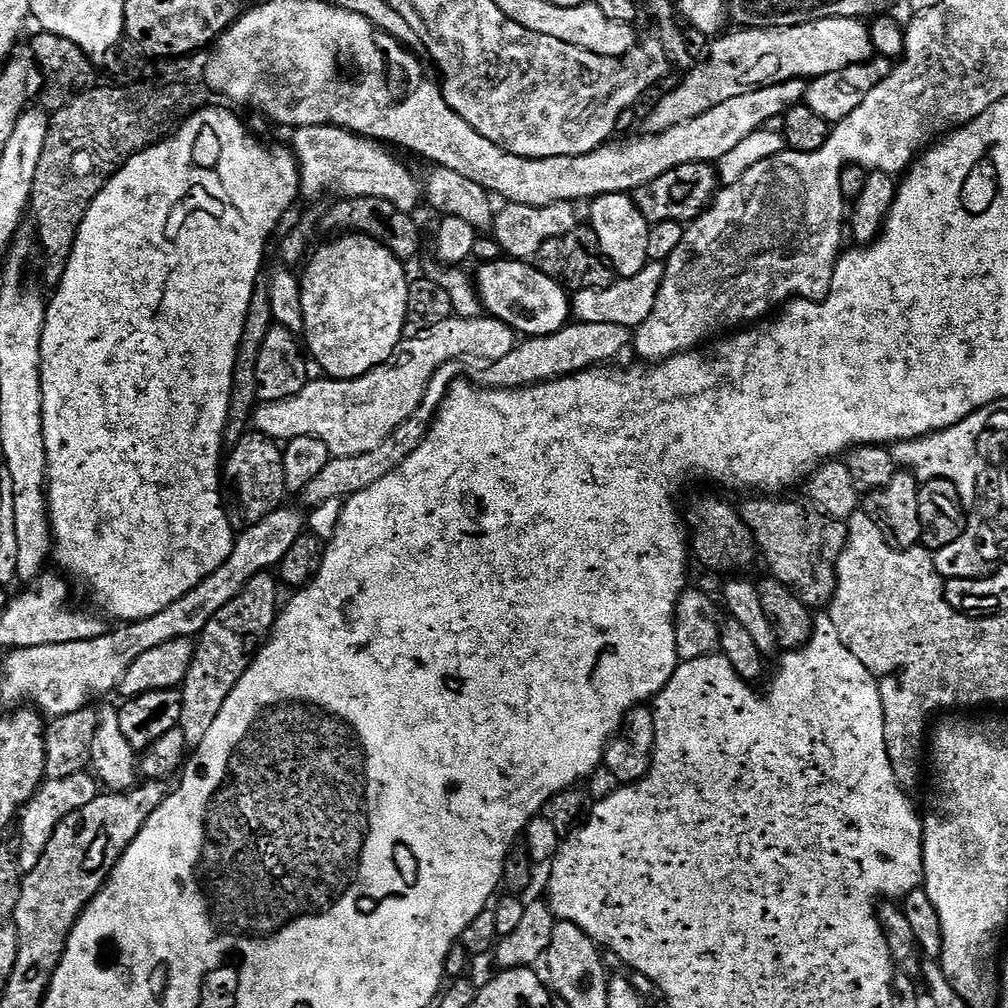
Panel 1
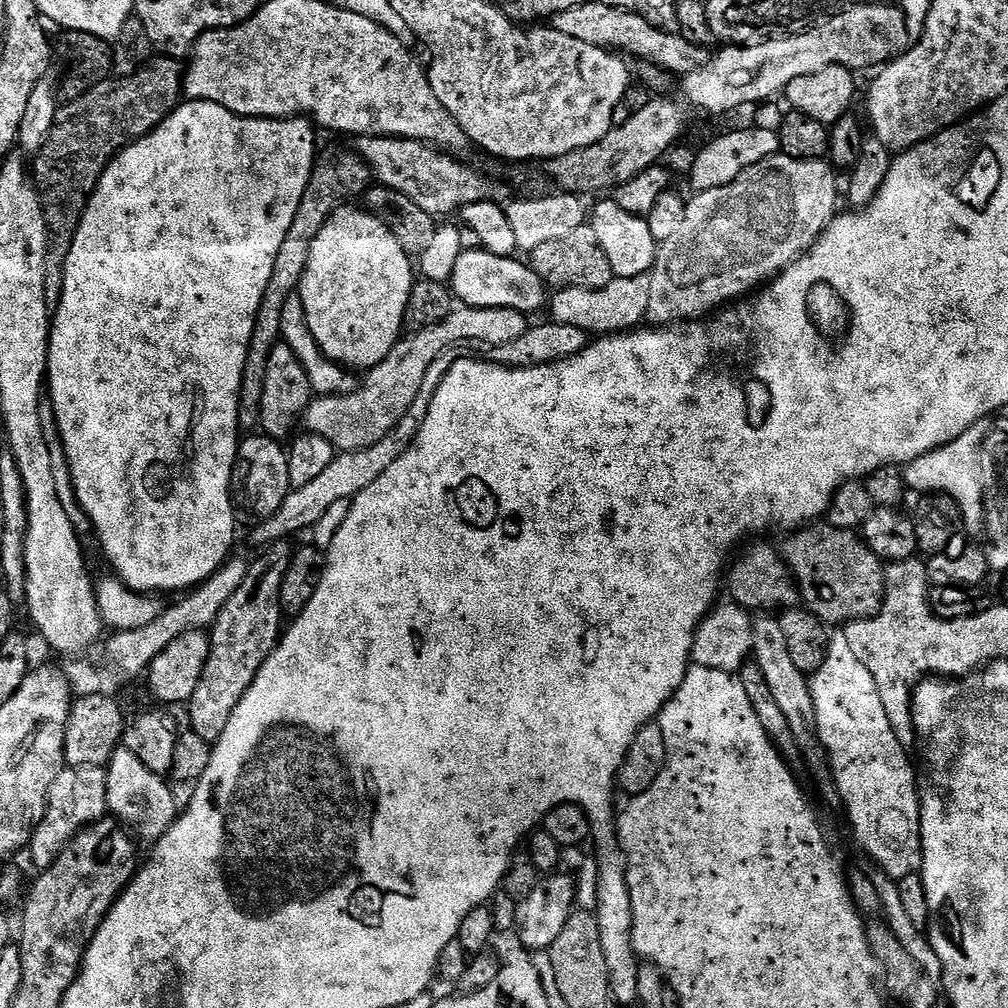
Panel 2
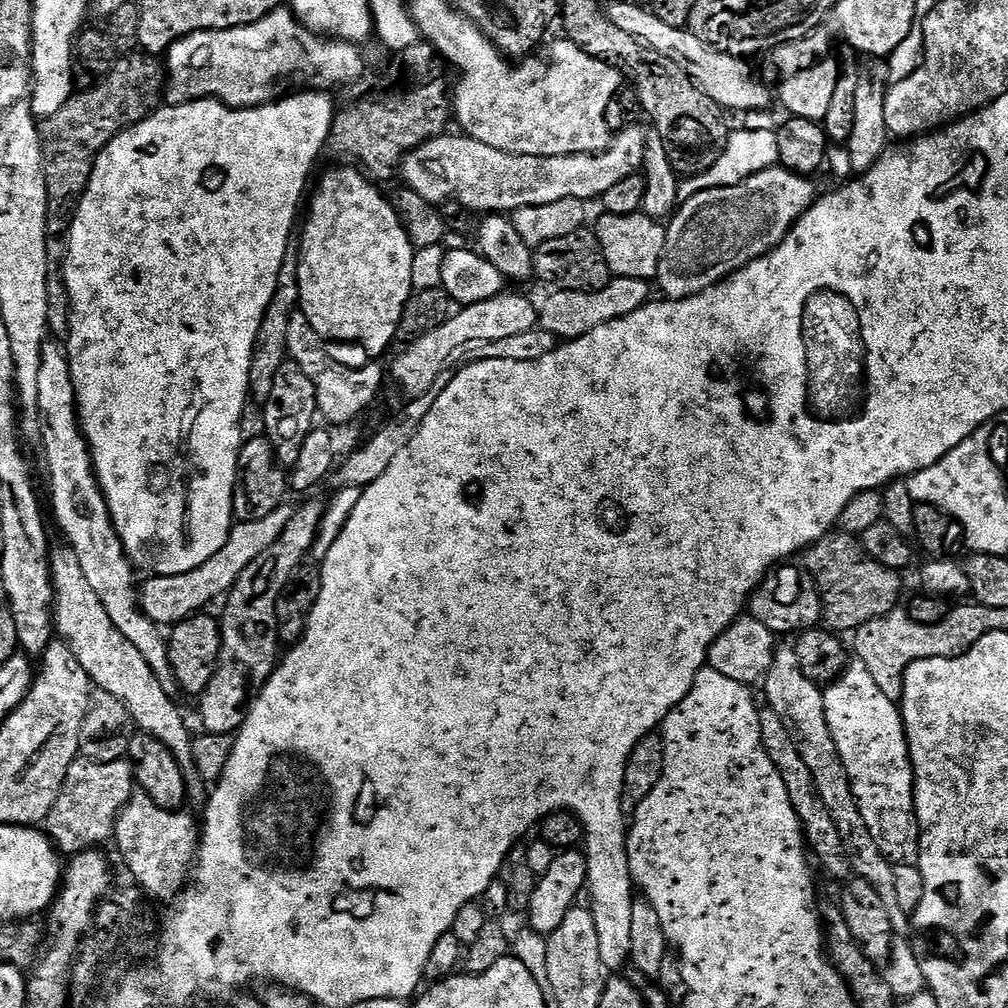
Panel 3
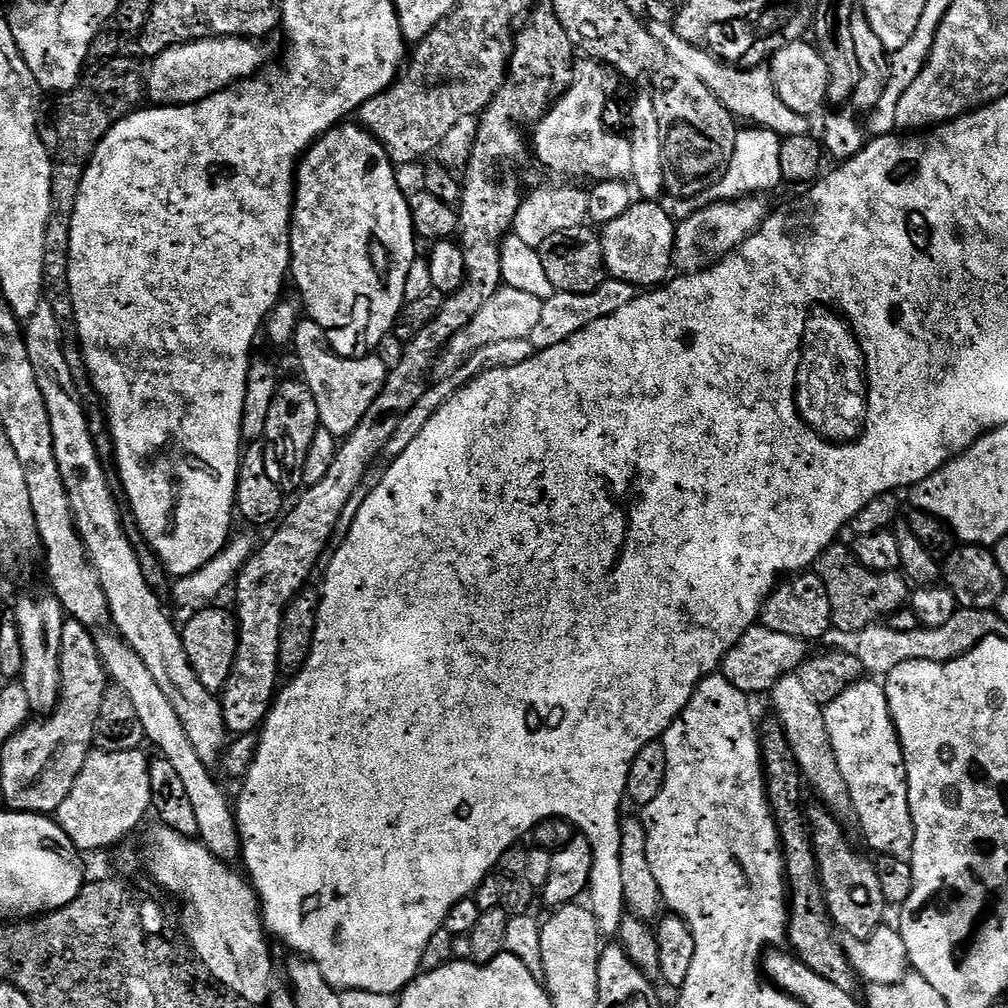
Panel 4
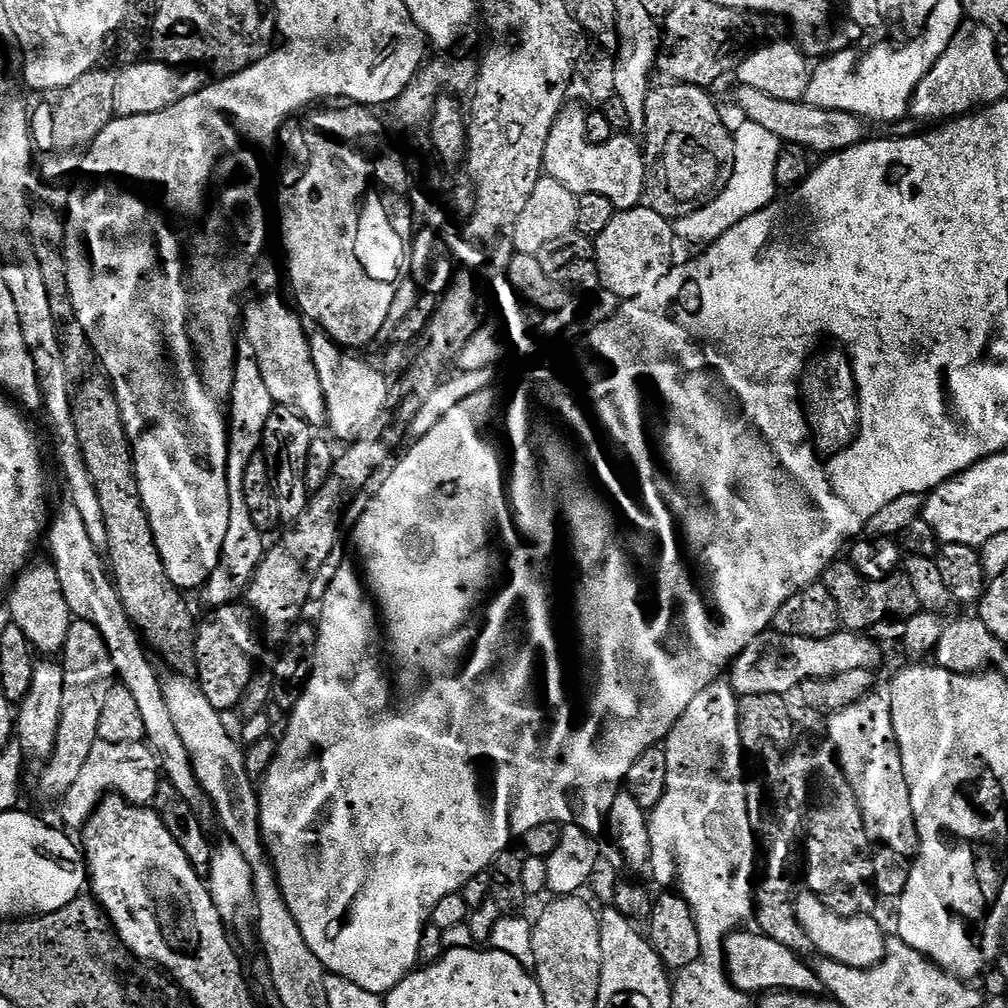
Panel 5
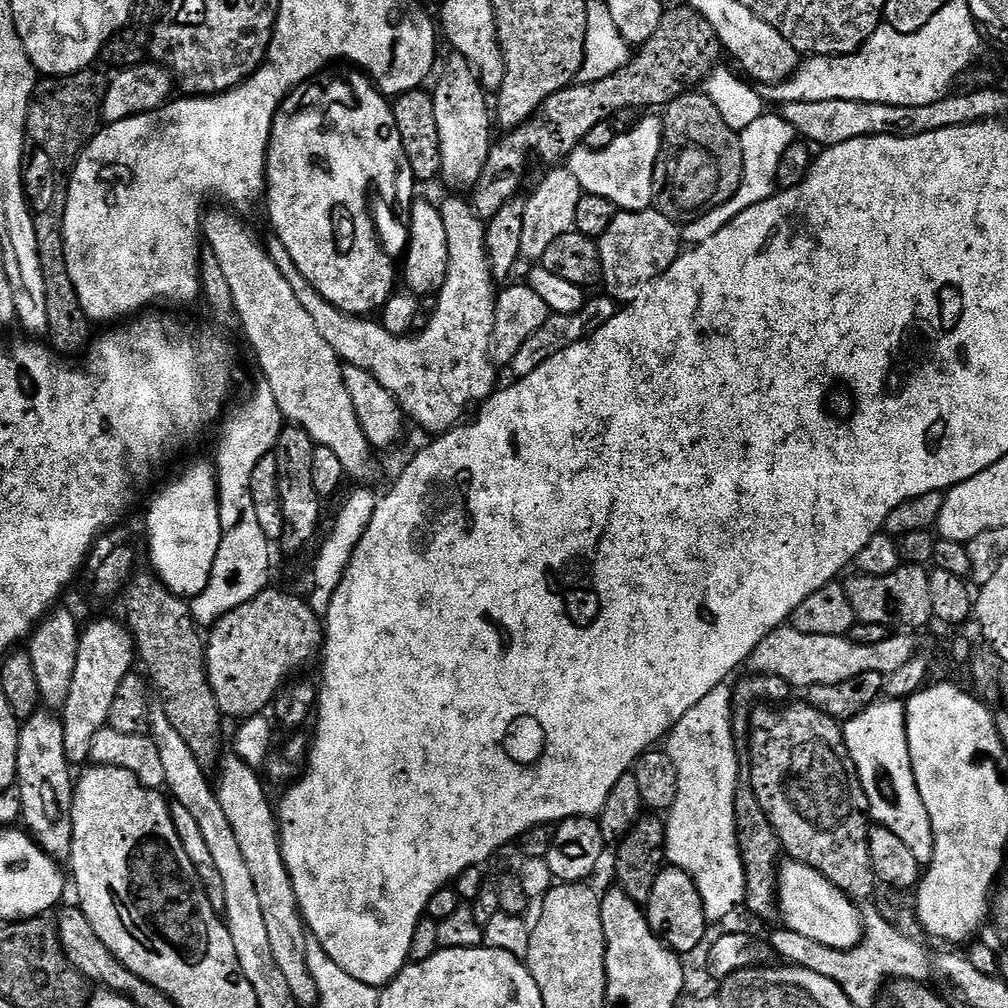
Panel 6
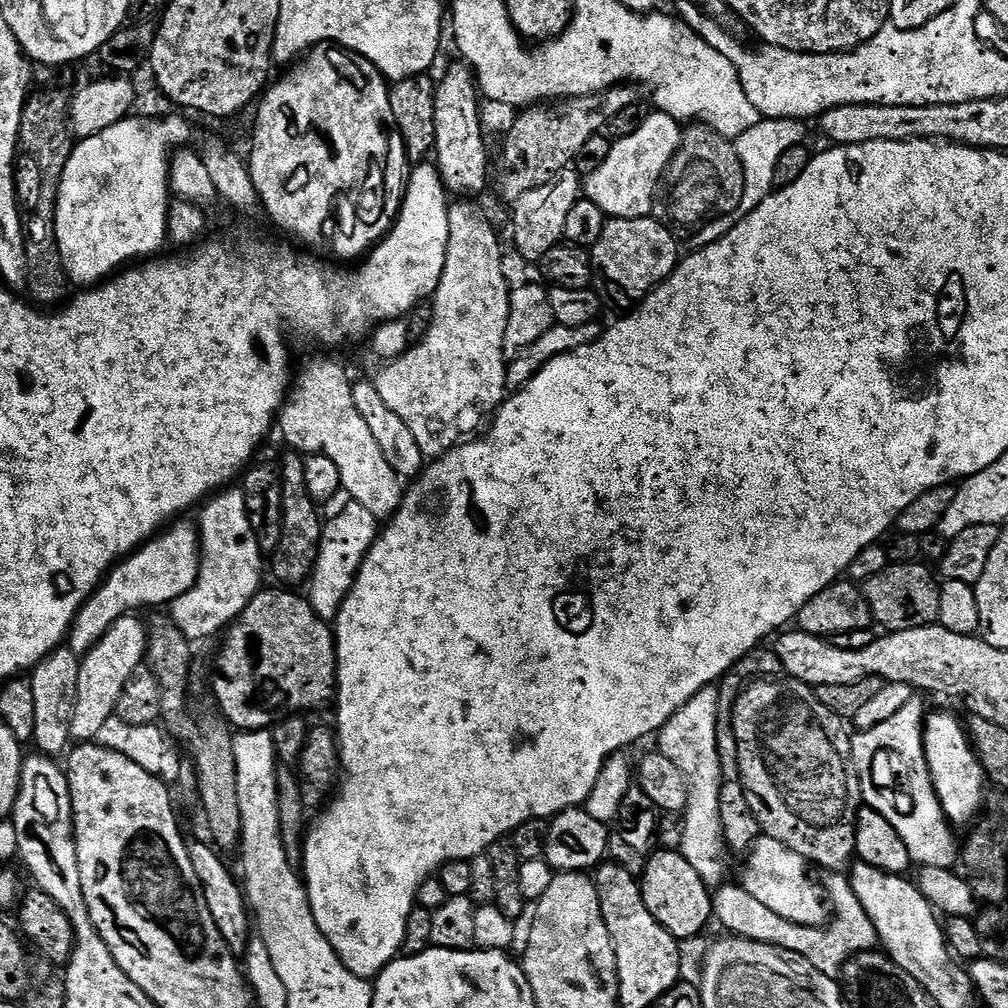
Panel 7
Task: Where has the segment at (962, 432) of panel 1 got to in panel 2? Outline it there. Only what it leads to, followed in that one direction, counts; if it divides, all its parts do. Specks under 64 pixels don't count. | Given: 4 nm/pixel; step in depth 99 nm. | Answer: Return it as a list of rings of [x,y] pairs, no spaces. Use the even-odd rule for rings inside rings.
[[[975,424],[966,434],[954,438],[941,448],[935,448],[930,454],[922,454],[922,458],[914,458],[909,464],[903,465],[904,482],[909,489],[912,488],[916,494],[939,494],[948,496],[956,505],[959,514],[966,514],[968,521],[964,524],[980,524],[980,495],[982,495],[981,486],[978,486],[976,477],[976,443],[981,436],[981,427]]]

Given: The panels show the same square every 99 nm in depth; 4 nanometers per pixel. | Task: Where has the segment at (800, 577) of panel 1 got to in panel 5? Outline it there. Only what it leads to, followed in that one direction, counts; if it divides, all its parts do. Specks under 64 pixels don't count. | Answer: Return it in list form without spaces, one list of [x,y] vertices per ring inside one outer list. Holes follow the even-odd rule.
[[[837,559],[827,568],[822,577],[826,590],[830,590],[834,602],[838,605],[841,625],[847,631],[867,633],[874,622],[882,622],[893,618],[907,618],[921,611],[918,594],[903,574],[887,576],[881,580],[868,580],[847,559]]]

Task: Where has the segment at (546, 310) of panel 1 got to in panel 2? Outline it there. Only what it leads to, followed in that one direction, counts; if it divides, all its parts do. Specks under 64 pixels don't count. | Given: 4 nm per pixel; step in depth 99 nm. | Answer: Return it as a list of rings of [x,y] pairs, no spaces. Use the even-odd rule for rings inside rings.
[[[481,247],[465,251],[458,258],[450,287],[453,297],[466,308],[509,308],[533,314],[546,304],[546,285],[531,266],[520,258],[490,254]]]

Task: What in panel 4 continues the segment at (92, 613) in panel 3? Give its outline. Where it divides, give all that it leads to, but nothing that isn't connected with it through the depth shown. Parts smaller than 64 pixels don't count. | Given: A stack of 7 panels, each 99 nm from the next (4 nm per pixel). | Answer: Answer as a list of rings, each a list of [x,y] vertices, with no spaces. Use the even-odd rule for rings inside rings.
[[[116,634],[112,636],[96,636],[98,654],[104,663],[104,670],[108,673],[109,681],[114,682],[115,687],[120,688],[126,694],[130,694],[130,702],[134,702],[134,711],[138,714],[138,722],[142,722],[142,730],[147,743],[157,748],[159,755],[174,766],[174,771],[180,775],[180,779],[190,798],[194,815],[198,821],[198,839],[204,847],[210,849],[217,860],[221,862],[232,862],[240,856],[240,835],[236,830],[236,818],[230,796],[216,785],[212,777],[213,769],[198,758],[198,753],[186,738],[186,730],[182,730],[182,722],[170,706],[170,698],[162,694],[162,686],[154,682],[154,674],[146,670],[142,658],[134,649],[129,647],[125,641]]]

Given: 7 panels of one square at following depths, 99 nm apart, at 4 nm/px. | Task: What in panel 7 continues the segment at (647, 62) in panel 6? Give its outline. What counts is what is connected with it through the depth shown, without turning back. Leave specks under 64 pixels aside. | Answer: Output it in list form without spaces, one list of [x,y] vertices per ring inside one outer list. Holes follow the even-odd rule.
[[[632,86],[607,88],[593,96],[573,96],[561,99],[551,106],[532,106],[521,111],[520,116],[508,128],[504,136],[504,149],[500,152],[500,173],[494,176],[494,184],[509,202],[538,190],[538,186],[548,184],[563,168],[575,161],[582,146],[596,133],[603,133],[608,122],[626,110],[626,106],[637,103],[638,96]]]

